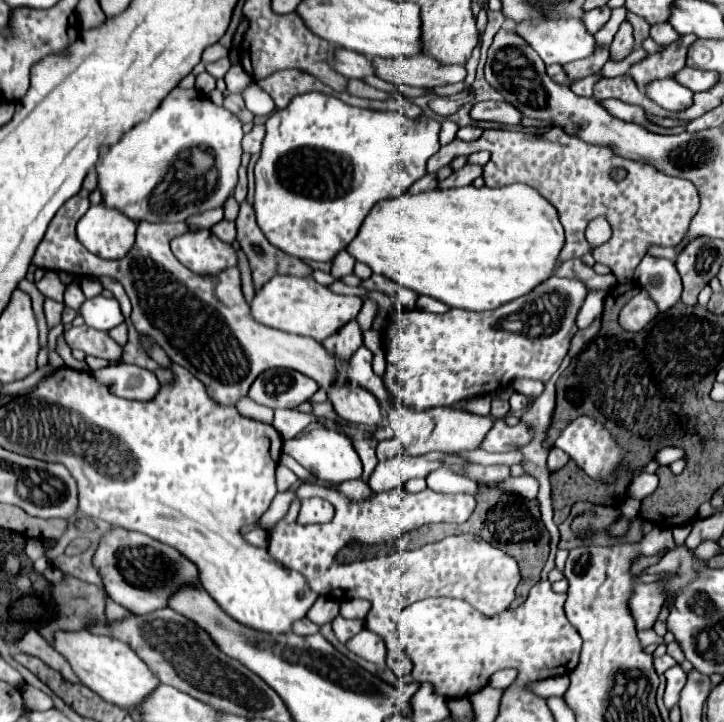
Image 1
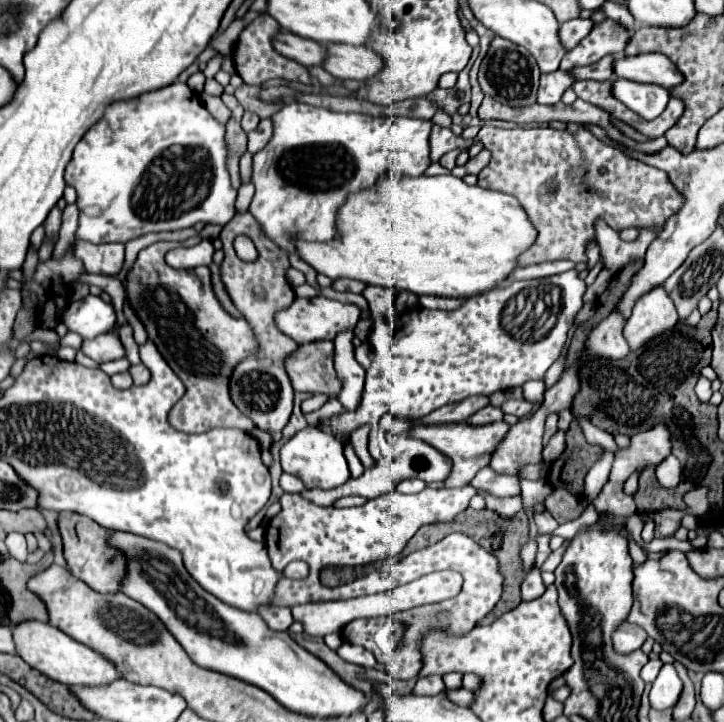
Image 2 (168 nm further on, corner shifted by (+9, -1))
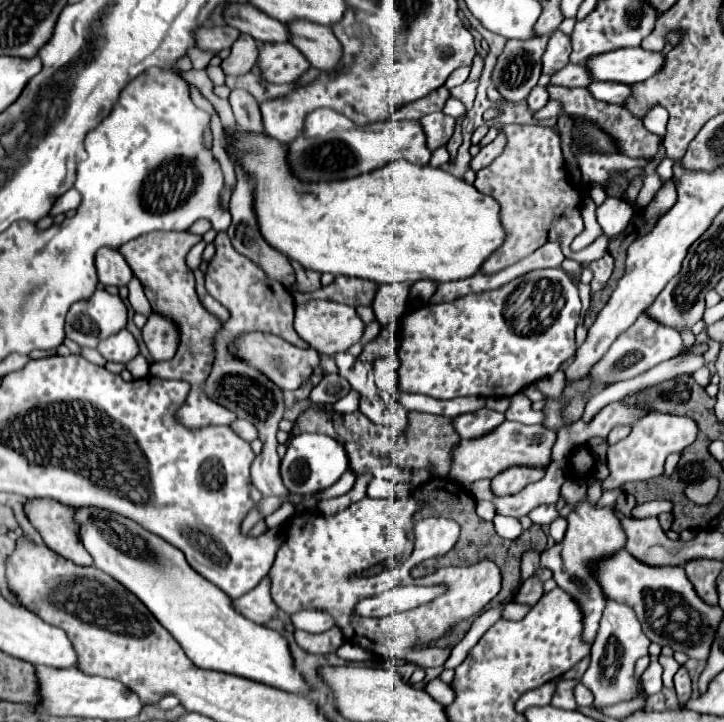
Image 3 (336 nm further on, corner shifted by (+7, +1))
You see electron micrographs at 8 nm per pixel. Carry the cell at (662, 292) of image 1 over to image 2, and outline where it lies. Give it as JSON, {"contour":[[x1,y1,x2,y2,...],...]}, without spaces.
{"contour":[[655,286,645,292,633,306,631,316,625,326,625,338,629,348,635,350,657,334,669,330,679,320,671,296,667,296,663,286]]}

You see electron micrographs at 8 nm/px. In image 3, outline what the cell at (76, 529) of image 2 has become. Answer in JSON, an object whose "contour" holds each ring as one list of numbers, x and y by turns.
{"contour":[[49,498,27,500,25,516,41,534,43,542,57,554,73,560,75,564,91,566,93,558,79,540,79,524,73,520,73,508]]}

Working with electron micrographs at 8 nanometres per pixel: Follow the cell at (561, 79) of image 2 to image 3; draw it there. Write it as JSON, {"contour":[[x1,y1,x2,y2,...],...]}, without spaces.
{"contour":[[535,86,527,98,527,104,529,104,529,112,537,112,541,110,545,104,547,104,549,96,547,96,547,88,545,86]]}

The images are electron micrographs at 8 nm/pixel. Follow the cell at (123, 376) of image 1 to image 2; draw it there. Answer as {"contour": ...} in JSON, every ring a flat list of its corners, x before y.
{"contour":[[119,372,119,374,113,374,111,376,111,384,119,390,123,388,131,388,133,386,133,380,131,380,131,374,129,372]]}

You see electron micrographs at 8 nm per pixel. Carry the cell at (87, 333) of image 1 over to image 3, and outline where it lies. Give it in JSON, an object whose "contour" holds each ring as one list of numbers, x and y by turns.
{"contour":[[121,330,121,332,109,336,109,340,103,340,97,346,97,350,105,360,121,362,121,364,127,364,129,360,133,360,139,354,137,342,129,330]]}

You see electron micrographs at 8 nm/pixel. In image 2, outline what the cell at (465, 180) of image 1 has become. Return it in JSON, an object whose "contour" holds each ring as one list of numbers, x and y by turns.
{"contour":[[481,150,475,158,471,158,465,166,461,166,461,168,455,168,453,170,453,174,457,174,457,176,465,176,465,174,479,174,485,166,487,166,487,162,489,162,489,154,487,154,487,150]]}

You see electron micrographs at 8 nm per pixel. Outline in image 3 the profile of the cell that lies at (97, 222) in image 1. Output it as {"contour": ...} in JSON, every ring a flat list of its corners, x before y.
{"contour":[[101,248,95,256,95,266,97,266,97,276,99,282,105,286,127,286,129,280,133,278,133,272,129,270,125,258,117,250]]}

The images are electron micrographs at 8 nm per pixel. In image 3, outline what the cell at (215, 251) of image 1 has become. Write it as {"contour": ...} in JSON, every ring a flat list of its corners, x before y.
{"contour":[[199,242,199,244,195,244,195,246,189,250,189,254,187,254,187,260,185,260,185,262,187,262,187,266,189,266,191,270,197,270,197,268,199,268,203,248,205,248,205,242]]}

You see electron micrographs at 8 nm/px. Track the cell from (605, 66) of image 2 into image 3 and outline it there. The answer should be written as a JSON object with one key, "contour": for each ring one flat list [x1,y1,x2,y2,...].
{"contour":[[567,64,559,72,551,76,551,84,557,86,567,86,567,88,585,88,593,80,589,78,589,72,585,72,585,66,581,64]]}

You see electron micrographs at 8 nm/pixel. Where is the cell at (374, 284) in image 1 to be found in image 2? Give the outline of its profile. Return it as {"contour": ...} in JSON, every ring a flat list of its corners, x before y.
{"contour":[[367,286,361,294,369,302,373,320,391,318,395,314,395,296,397,296,395,290,387,290,381,286]]}

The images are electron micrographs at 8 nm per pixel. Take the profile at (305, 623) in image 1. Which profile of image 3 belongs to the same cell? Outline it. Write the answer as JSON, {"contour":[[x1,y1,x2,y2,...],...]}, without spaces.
{"contour":[[269,574,247,594,243,594,241,598,233,600,233,608,239,610,239,614,243,614,247,620,257,622,257,624,265,624,267,620,275,618,277,612,277,604,273,604,271,598,271,584,269,584]]}

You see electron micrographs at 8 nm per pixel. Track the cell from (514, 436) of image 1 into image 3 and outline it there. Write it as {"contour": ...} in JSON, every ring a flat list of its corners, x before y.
{"contour":[[509,468,491,480,491,492,495,496,513,496,521,492,527,484,541,480,545,470,537,468]]}

